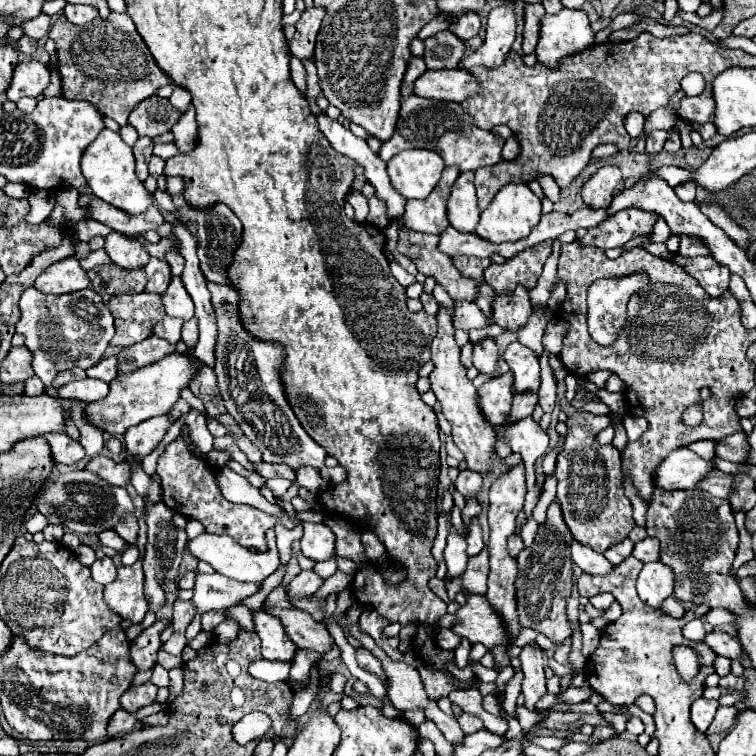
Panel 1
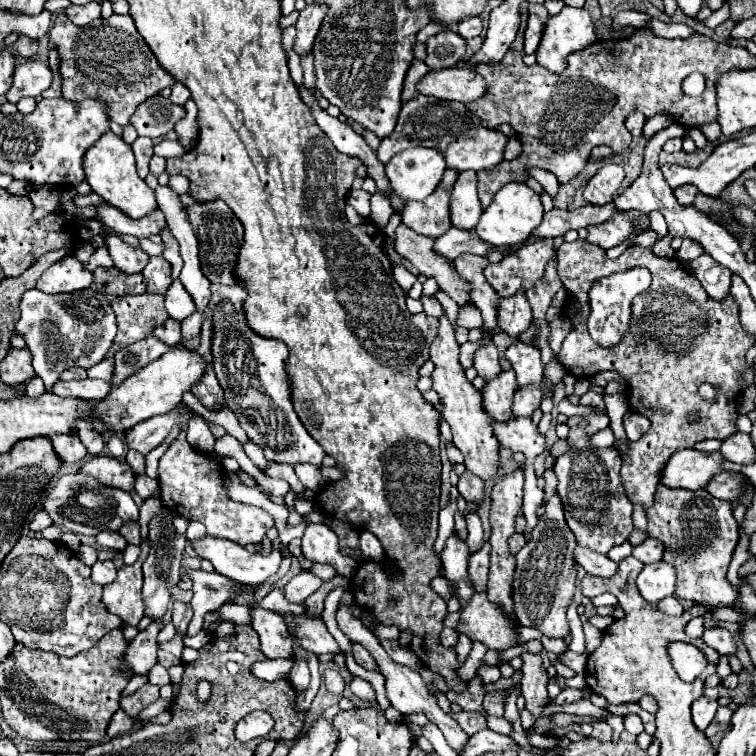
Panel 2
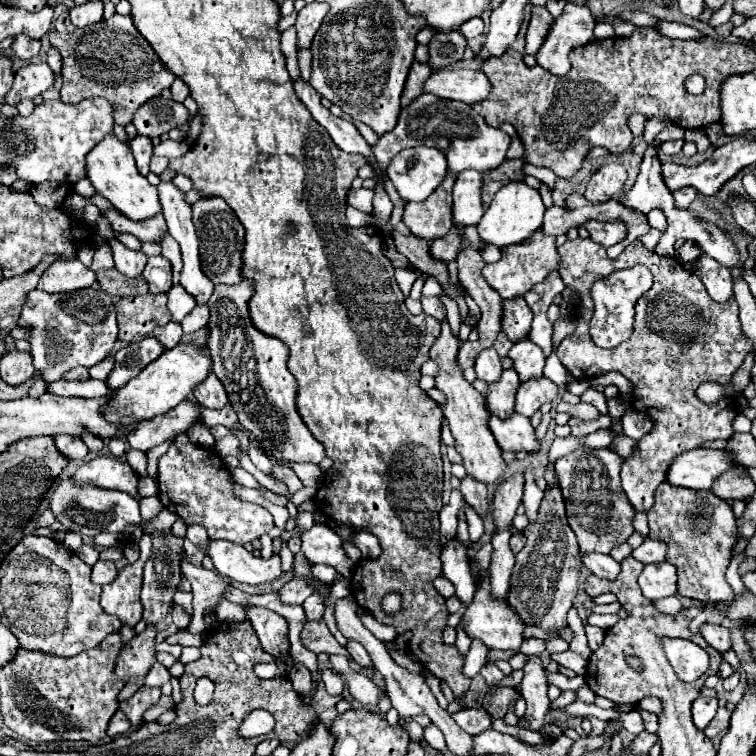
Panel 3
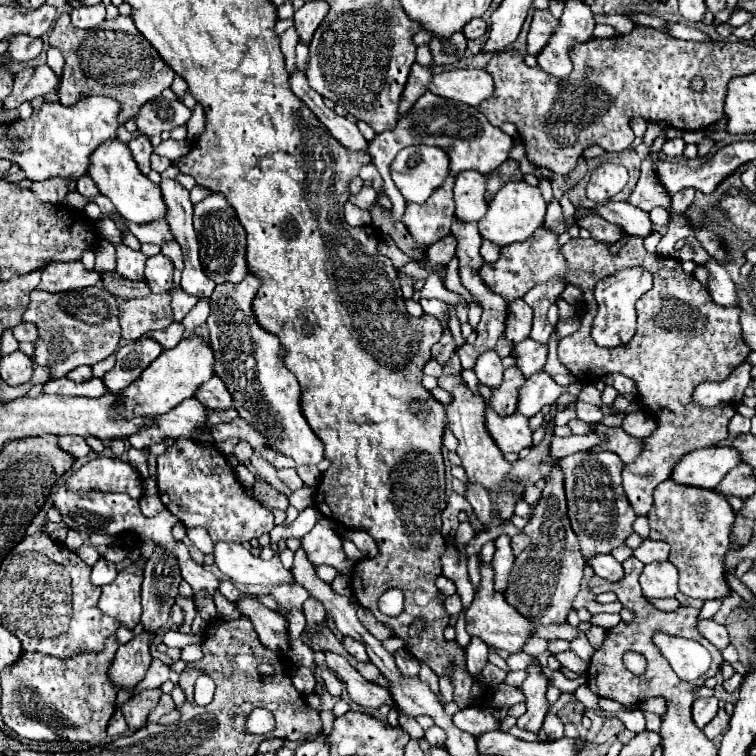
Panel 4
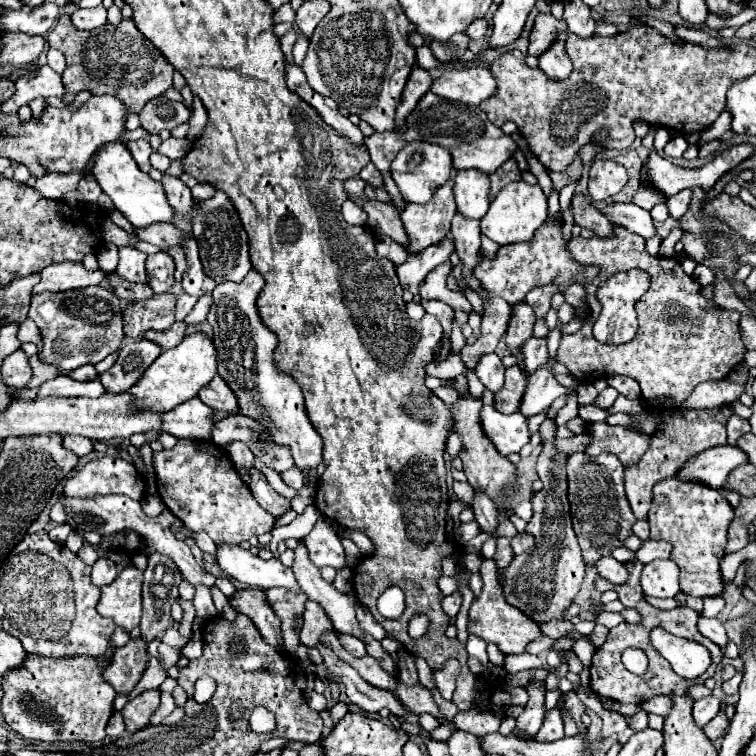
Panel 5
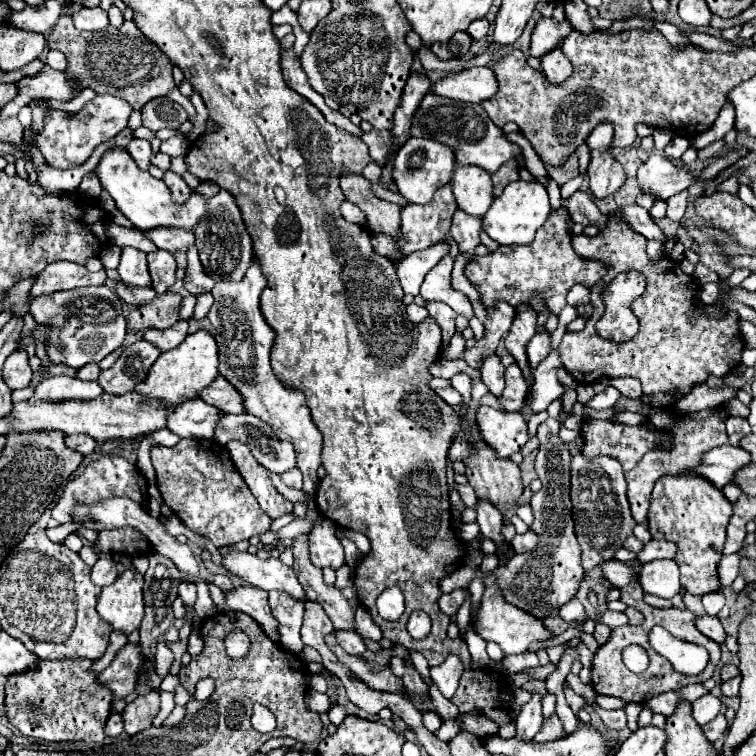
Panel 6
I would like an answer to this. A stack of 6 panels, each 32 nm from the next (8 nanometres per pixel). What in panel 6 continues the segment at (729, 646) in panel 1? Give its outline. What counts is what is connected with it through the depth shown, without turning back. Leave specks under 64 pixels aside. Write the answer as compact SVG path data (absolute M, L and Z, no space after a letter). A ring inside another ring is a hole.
M700 616L700 618L696 618L696 628L704 636L712 638L718 644L724 644L724 640L726 640L726 632L724 632L724 628L722 628L722 624L720 624L720 620L716 616Z

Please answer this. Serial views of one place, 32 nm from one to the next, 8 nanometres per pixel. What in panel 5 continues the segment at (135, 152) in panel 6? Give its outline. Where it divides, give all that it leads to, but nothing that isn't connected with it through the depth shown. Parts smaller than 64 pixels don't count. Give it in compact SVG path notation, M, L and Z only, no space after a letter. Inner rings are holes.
M140 138L140 140L134 140L134 142L128 142L126 144L128 150L132 152L136 164L144 170L144 172L150 172L150 154L152 154L152 148L148 144L148 140Z

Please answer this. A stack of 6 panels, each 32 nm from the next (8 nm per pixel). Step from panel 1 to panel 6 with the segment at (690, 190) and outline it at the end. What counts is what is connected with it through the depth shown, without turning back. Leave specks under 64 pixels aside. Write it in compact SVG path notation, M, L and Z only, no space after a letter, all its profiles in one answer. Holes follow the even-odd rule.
M684 190L684 192L680 192L680 194L672 196L672 198L668 198L666 204L668 204L668 218L678 222L684 216L684 210L688 206L688 190Z

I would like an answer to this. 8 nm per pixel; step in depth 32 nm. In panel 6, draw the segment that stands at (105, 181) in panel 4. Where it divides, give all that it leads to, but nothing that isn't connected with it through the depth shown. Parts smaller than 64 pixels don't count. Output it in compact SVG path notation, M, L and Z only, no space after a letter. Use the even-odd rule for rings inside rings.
M114 146L108 152L104 152L94 172L100 178L102 188L116 202L116 208L140 230L150 230L156 226L176 226L194 230L194 226L206 212L206 198L200 194L192 194L186 206L176 206L170 200L170 190L166 188L166 184L162 180L152 178L148 172L140 170L132 156L126 152L126 148Z

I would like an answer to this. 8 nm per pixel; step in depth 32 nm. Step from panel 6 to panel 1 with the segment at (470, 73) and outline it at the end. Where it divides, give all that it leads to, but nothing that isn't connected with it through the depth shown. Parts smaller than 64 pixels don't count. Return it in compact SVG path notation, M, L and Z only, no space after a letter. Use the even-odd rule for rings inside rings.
M428 70L414 82L414 94L440 102L462 102L478 92L478 82L466 70Z

